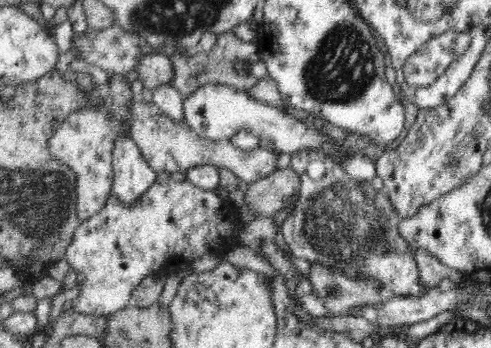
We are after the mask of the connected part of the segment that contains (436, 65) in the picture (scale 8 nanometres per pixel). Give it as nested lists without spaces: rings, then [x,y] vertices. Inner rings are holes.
[[[450,30],[432,37],[406,59],[403,66],[405,81],[410,87],[430,86],[446,72],[452,60],[468,50],[468,46],[470,35],[466,32]]]

